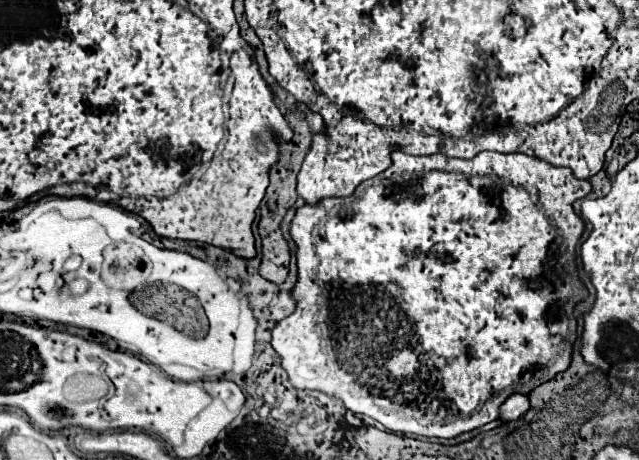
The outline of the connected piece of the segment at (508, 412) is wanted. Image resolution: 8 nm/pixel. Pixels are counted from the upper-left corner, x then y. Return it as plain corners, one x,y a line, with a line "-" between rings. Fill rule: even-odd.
513,392
499,408
499,420
501,424
507,424
507,422
513,422
515,418
523,418
523,414
527,414
529,410
529,394
519,394
519,392

